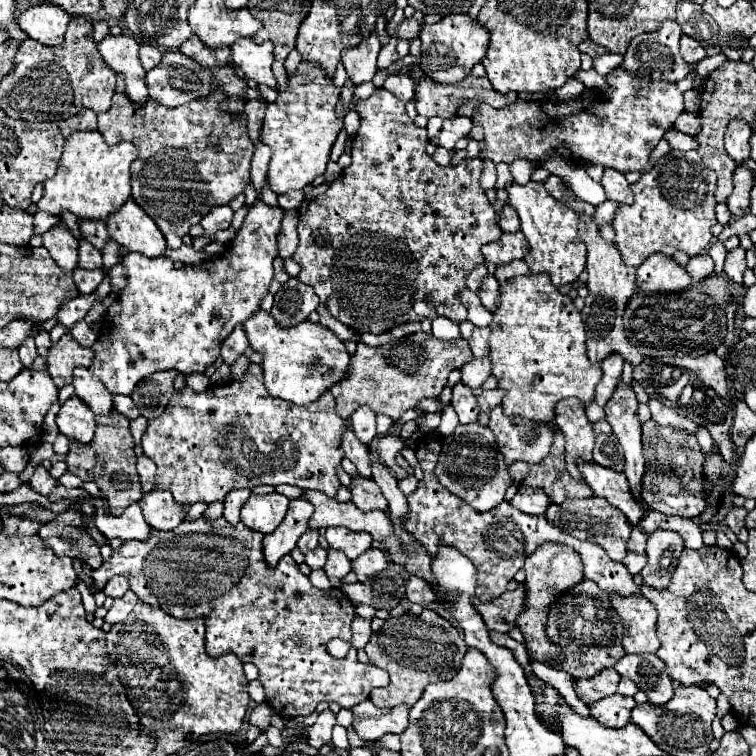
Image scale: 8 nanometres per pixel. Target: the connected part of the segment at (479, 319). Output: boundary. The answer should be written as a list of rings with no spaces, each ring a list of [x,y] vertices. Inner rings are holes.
[[[465,288],[461,292],[461,302],[467,308],[467,320],[469,322],[473,322],[475,326],[489,326],[491,324],[491,320],[493,320],[491,312],[485,310],[485,306],[481,306],[481,300],[477,298],[475,292],[471,292],[471,290]]]

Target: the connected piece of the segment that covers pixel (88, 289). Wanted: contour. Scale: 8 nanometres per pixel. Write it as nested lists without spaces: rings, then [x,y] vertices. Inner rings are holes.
[[[77,268],[73,272],[73,282],[75,282],[79,294],[95,292],[95,288],[101,284],[103,278],[105,278],[103,270],[83,270],[83,268]]]

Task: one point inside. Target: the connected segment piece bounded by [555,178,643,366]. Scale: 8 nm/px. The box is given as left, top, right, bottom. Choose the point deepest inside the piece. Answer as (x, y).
(611, 283)

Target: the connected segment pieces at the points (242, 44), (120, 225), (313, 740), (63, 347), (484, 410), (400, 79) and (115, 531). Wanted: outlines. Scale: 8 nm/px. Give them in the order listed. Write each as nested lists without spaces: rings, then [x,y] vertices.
[[[239,38],[231,46],[231,58],[235,66],[243,70],[245,78],[251,78],[257,84],[265,84],[269,88],[277,86],[277,80],[271,72],[271,64],[273,64],[271,42],[255,44],[251,38]]]
[[[127,200],[125,206],[107,218],[109,236],[129,248],[129,252],[139,252],[143,256],[161,256],[165,252],[165,238],[157,224],[145,214],[145,210],[135,202]]]
[[[331,710],[321,712],[319,718],[317,718],[317,722],[315,722],[311,728],[307,728],[309,744],[311,744],[313,748],[321,748],[323,744],[331,742],[331,728],[333,728],[335,724],[337,724],[337,720],[335,720],[335,714],[333,714]]]
[[[69,332],[61,336],[57,344],[49,348],[47,356],[47,372],[51,374],[53,382],[59,384],[59,388],[71,384],[73,380],[73,370],[77,366],[89,368],[93,362],[93,350],[81,346]]]
[[[495,388],[495,390],[483,390],[483,392],[477,396],[477,402],[479,402],[479,408],[481,408],[481,412],[479,412],[479,424],[487,426],[491,410],[493,410],[495,406],[501,404],[503,396],[505,396],[505,394],[503,394],[501,388]]]
[[[389,74],[383,88],[389,90],[391,94],[395,94],[401,102],[409,102],[415,92],[415,86],[413,86],[413,80],[409,78],[409,74]]]
[[[89,496],[93,506],[95,506],[95,526],[99,532],[103,532],[109,540],[111,538],[121,538],[121,540],[143,540],[149,536],[151,526],[145,522],[141,516],[139,504],[131,504],[123,516],[115,518],[107,512],[107,506],[102,499]]]

